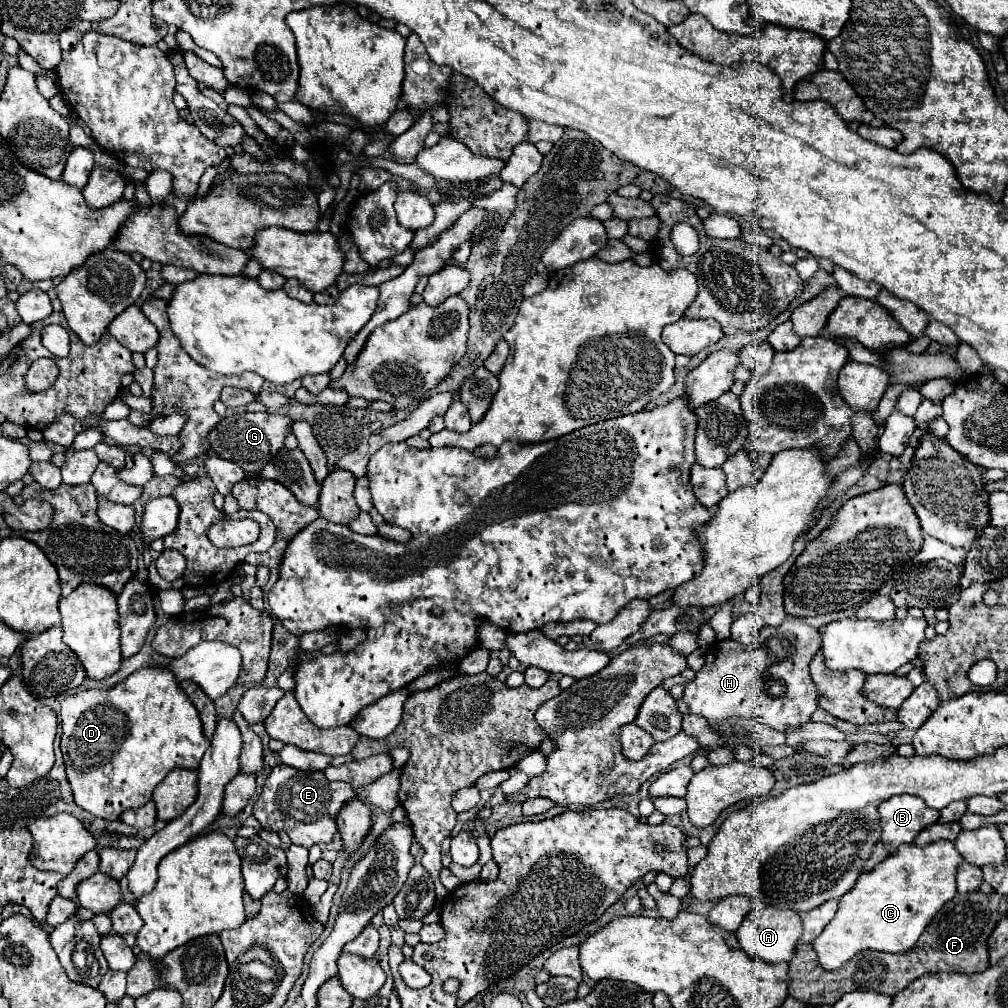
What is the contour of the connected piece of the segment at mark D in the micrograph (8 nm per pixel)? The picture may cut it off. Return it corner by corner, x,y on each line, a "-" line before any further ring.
160,666
140,668
114,688
90,688
62,702
62,754
74,802
104,820
118,820
122,812
142,808
152,800
152,790
172,768
196,768
210,742
202,734
200,716
176,684
176,678

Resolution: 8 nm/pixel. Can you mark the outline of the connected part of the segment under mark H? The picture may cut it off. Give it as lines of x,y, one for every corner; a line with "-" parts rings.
786,616
780,626
764,626
758,640
742,646
734,640
714,642
706,652
706,664
692,682
684,686
684,702
692,714
704,716
712,728
720,718
748,716
786,732
790,726
810,722
816,710
816,686
810,678
810,662
820,648
820,632
800,618

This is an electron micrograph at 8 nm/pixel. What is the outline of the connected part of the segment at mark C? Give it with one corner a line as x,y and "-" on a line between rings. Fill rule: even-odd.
952,840
928,846
904,844
872,872
862,874
856,886
840,900
836,916
814,940
818,958
826,970
840,968
858,952
872,948
880,952
908,952
934,918
934,914
956,894
956,872
964,862

